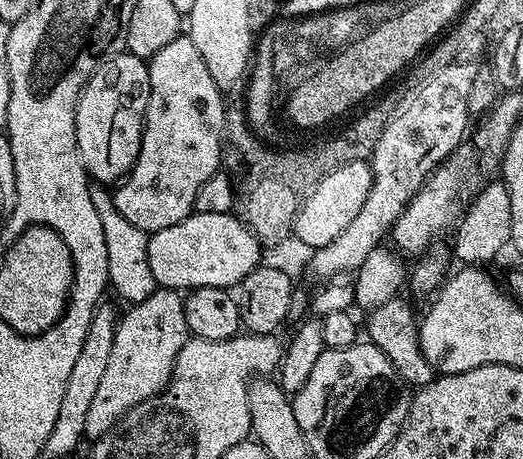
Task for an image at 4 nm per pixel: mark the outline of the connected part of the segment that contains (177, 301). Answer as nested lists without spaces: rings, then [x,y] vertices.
[[[158,287],[141,303],[132,305],[127,310],[117,323],[107,368],[102,379],[100,379],[100,385],[98,385],[87,412],[84,435],[91,440],[106,434],[131,408],[135,408],[139,403],[146,402],[147,399],[155,397],[164,390],[165,385],[169,383],[169,379],[173,376],[173,366],[177,363],[179,352],[182,350],[183,344],[189,339],[184,299],[176,290]]]

